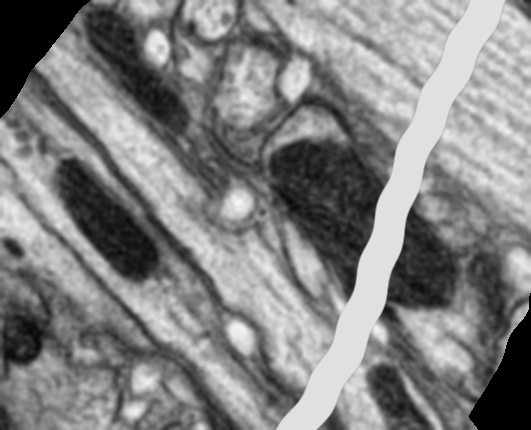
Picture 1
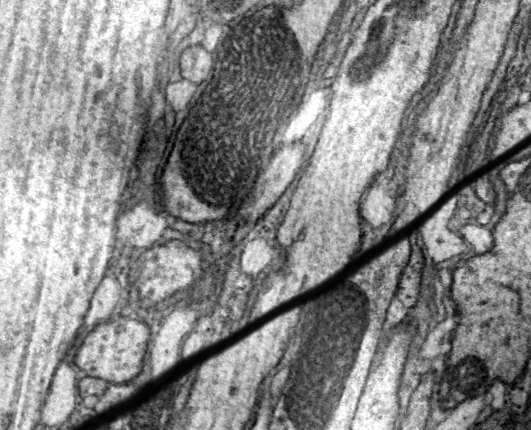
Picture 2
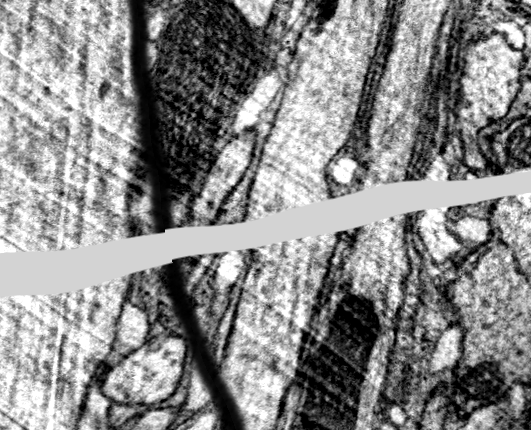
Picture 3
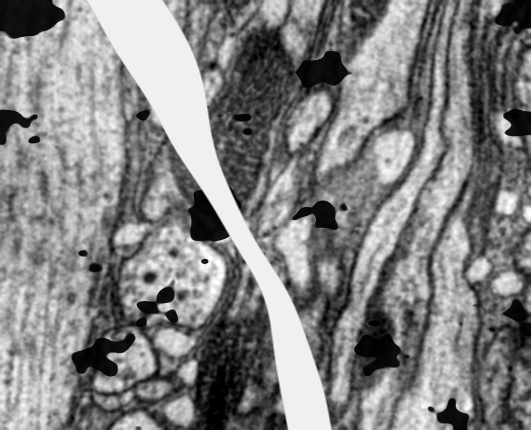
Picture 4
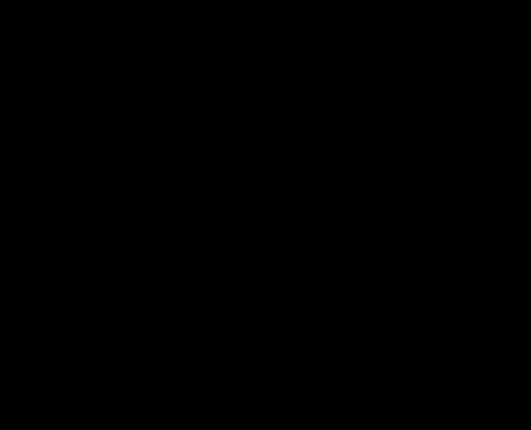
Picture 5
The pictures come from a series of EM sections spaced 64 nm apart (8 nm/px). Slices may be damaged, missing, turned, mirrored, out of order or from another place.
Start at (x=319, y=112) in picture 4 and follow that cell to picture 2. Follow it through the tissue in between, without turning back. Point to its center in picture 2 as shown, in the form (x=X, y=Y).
(x=286, y=163)

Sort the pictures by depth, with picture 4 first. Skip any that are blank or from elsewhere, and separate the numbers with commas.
4, 1, 2, 3

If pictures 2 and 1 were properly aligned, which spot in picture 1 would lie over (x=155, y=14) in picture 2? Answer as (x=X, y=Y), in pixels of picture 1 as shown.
(x=501, y=193)

